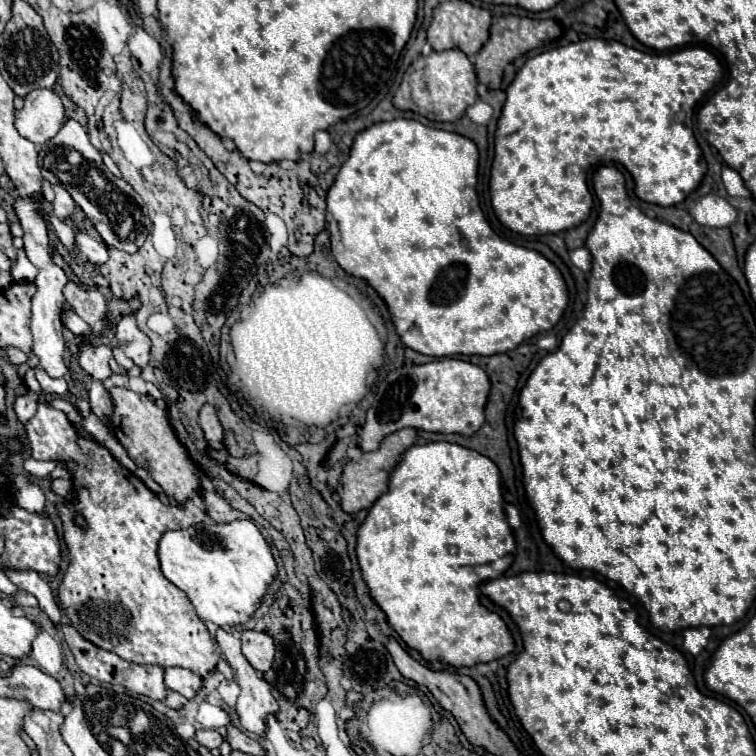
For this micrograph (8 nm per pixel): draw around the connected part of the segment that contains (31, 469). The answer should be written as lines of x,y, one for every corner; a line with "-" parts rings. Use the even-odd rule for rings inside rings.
28,459
24,462
25,470
36,477
46,477
56,467
56,461
38,461
34,459

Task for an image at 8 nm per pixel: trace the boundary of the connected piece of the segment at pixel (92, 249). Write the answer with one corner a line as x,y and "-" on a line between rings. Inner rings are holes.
74,231
74,249
70,249
70,257
76,265
102,265
108,259
108,247
106,243
100,243
86,235
84,231

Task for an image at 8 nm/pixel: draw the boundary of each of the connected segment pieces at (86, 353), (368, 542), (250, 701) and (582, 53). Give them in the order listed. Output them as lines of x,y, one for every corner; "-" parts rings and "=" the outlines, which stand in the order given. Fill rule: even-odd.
90,341
80,343
80,367
92,375
92,379
104,381
106,377
110,377
110,367
108,361
112,359
112,351
106,345
92,345
=
446,441
412,445
408,451
402,453
400,461
396,463
396,467
388,475
388,491
382,493
374,501
364,523
356,531
356,559
358,559
358,565
360,565
362,579
368,585
370,597
374,599
374,603
384,611
388,625
394,627
394,631
400,635
400,639
410,649
416,649
426,661
440,661
440,663
446,663
446,665
452,665
452,667
474,667
478,663
488,663
488,661
494,661
494,659
508,655
514,649
514,641
512,641
504,621
496,613
490,613
488,609
484,609
480,605
478,589
476,589
480,581
500,577
510,567
510,563
514,561
514,551
516,551
516,543
514,543
512,529
510,529
506,515
504,515
504,509
502,509
500,473
496,469
496,465
488,457
484,457
484,455
480,455
472,449
464,449
460,445
452,445
452,443
446,443
-
450,547
456,547
456,553
448,553
=
218,629
218,631
216,631
216,643
220,645
224,659
228,661
228,665
230,665
232,671
234,671
234,681
236,681
236,685
240,687
240,695
238,695
238,701
236,701
236,713
238,713
240,725
242,725
246,731
252,731
252,733
264,737
264,735
266,735
266,721
268,721
268,717
278,713
278,703
276,703
276,699
274,699
272,693
270,693
270,685
262,679
262,673
258,673
258,671
254,671
254,669
250,667
250,663
246,661
246,657
244,657
242,651
240,651
240,639
238,639
238,637
234,637
234,635
232,635
230,631
226,631
226,629
=
588,39
582,43
570,43
546,53
540,53
532,59
528,59
516,73
516,79
508,85
506,89
506,101
502,107
502,115
498,119
498,127
496,127
496,157
494,157
494,165
492,165
492,173
490,173
490,199
492,199
492,209
498,217
498,221
508,227
514,233
520,235
546,235
546,233
558,233
558,231
566,231
570,227
580,225
592,209
592,195
586,187
586,175
588,169
594,163
608,163
608,161
616,161
622,163
630,175
634,177
634,193
648,203
656,203
662,207
668,205
678,205
686,199
688,193
692,193
704,173
706,173
706,161
702,157
702,151
694,139
692,133
692,117
694,117
694,109
698,105
698,101
704,97
706,91
710,91
714,87
714,83
722,77
722,65
720,61
704,47
684,47
678,51
670,51
664,55
652,55
652,53
642,53
638,49
626,47
618,41
602,41
602,39

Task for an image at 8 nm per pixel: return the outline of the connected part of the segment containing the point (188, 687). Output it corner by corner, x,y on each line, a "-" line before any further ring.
168,667
164,669
164,685
186,699
192,699
202,685
202,677
184,667

